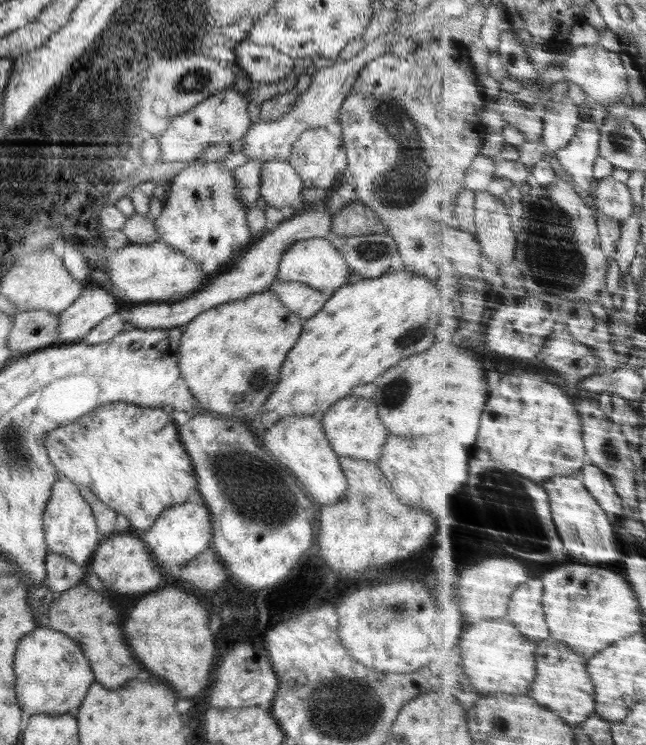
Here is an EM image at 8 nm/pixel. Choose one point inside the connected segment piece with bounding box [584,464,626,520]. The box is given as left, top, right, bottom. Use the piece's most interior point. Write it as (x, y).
(601, 485)

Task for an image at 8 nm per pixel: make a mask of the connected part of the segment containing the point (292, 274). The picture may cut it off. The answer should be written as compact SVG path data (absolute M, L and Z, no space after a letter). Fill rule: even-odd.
M309 238L292 243L284 251L276 278L282 282L302 282L330 294L345 285L350 274L348 264L327 238Z

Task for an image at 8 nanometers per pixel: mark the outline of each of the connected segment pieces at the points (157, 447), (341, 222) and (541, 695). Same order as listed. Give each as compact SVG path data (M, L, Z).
M120 401L106 403L105 405L100 405L99 407L94 408L94 410L78 418L77 421L72 421L67 426L61 426L51 430L50 433L46 435L44 446L48 458L52 461L53 468L58 470L61 478L66 478L75 485L84 485L92 489L92 492L104 502L104 504L107 504L110 509L114 510L116 513L120 512L128 518L128 521L130 521L131 524L130 530L138 529L148 531L153 526L154 522L157 522L162 511L169 509L171 506L188 502L190 493L197 488L194 467L192 466L190 457L184 448L183 442L180 442L180 438L178 438L178 425L172 419L171 415L164 412L164 409L161 408L143 407L134 403Z
M358 202L350 203L332 218L332 231L340 236L384 234L388 232L374 210Z
M551 635L539 643L538 676L530 696L561 714L574 728L597 712L597 686L589 671L590 659L576 653L568 643Z

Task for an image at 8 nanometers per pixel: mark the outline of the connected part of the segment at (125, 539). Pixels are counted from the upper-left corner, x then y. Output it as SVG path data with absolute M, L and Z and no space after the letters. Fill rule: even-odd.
M130 531L116 533L114 536L102 539L91 560L92 572L104 582L107 589L122 595L146 595L158 590L160 582L164 582L165 574L160 570L154 556L140 538L133 536Z

